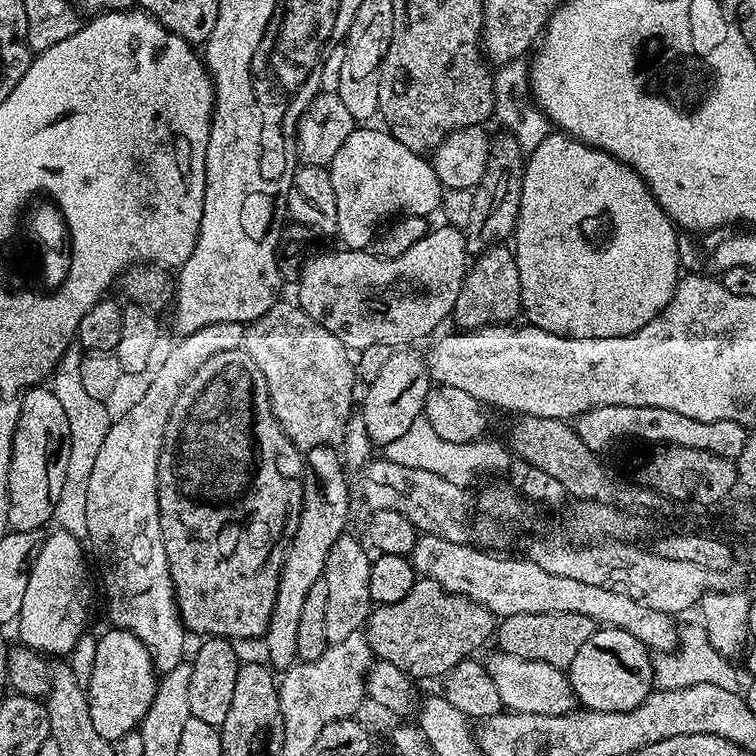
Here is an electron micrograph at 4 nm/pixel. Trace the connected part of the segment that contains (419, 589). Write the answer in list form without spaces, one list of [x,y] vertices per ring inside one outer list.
[[[420,578],[410,594],[402,598],[402,602],[373,607],[372,614],[368,617],[366,635],[375,657],[398,666],[398,670],[411,676],[413,681],[421,682],[420,680],[432,680],[435,676],[447,676],[451,668],[458,666],[458,662],[469,659],[487,640],[491,641],[497,627],[497,617],[486,610],[486,606],[474,602],[468,596],[448,592],[438,582]]]

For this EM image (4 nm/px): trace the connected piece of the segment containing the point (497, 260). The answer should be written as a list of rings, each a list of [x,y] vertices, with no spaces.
[[[503,243],[495,244],[479,253],[467,269],[457,302],[454,303],[451,319],[456,319],[455,327],[460,330],[487,328],[489,324],[507,325],[517,315],[521,315],[520,299],[522,282],[518,278],[516,253]]]

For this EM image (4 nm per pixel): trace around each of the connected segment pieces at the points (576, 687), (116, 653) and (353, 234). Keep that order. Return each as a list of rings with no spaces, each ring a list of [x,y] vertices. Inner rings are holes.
[[[597,627],[570,662],[566,675],[577,701],[590,712],[634,710],[654,691],[654,660],[649,649],[621,628]]]
[[[112,626],[109,629],[109,632],[99,633],[94,670],[86,691],[94,730],[98,730],[102,738],[119,742],[123,736],[131,732],[133,735],[144,721],[146,710],[150,710],[150,702],[154,702],[158,673],[152,664],[148,647],[138,637],[125,628]]]
[[[372,126],[353,130],[328,168],[330,182],[334,182],[334,199],[338,201],[336,236],[345,249],[367,249],[377,239],[381,225],[393,218],[431,217],[431,212],[441,207],[446,191],[421,153],[402,146],[383,127],[368,127]]]

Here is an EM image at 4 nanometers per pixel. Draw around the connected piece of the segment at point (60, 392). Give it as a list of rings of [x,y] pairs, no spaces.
[[[73,342],[62,354],[62,358],[52,369],[50,387],[54,398],[62,402],[62,410],[66,410],[66,422],[70,422],[70,458],[66,458],[66,482],[62,482],[62,491],[57,504],[54,505],[52,520],[56,528],[74,534],[82,542],[87,541],[86,534],[86,490],[90,483],[90,474],[94,471],[94,462],[98,458],[98,449],[106,439],[114,419],[108,413],[109,405],[95,399],[85,391],[81,381],[81,365],[83,355],[79,343]]]

